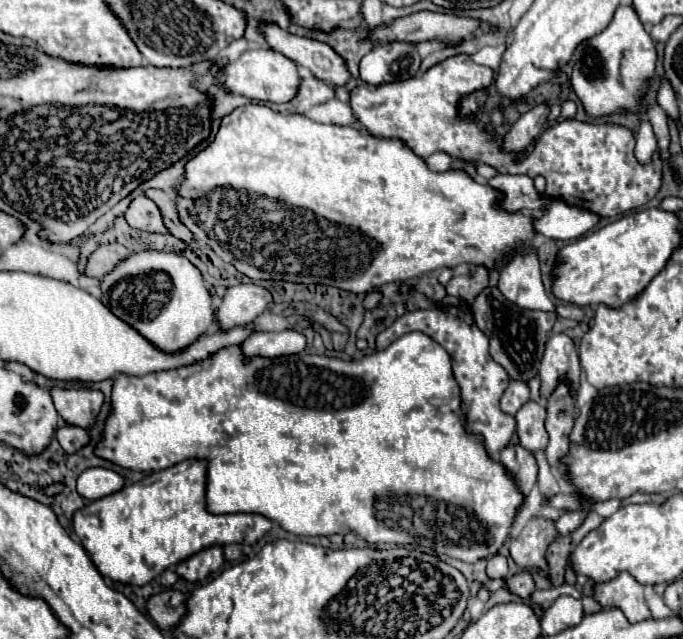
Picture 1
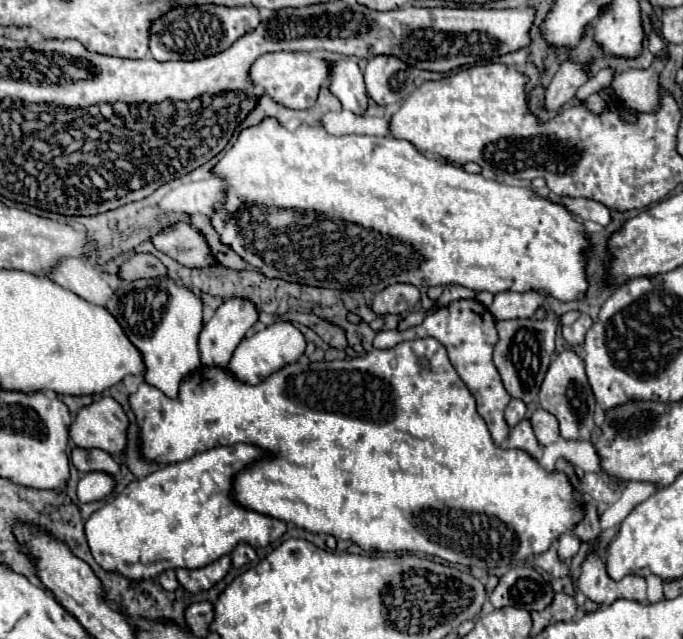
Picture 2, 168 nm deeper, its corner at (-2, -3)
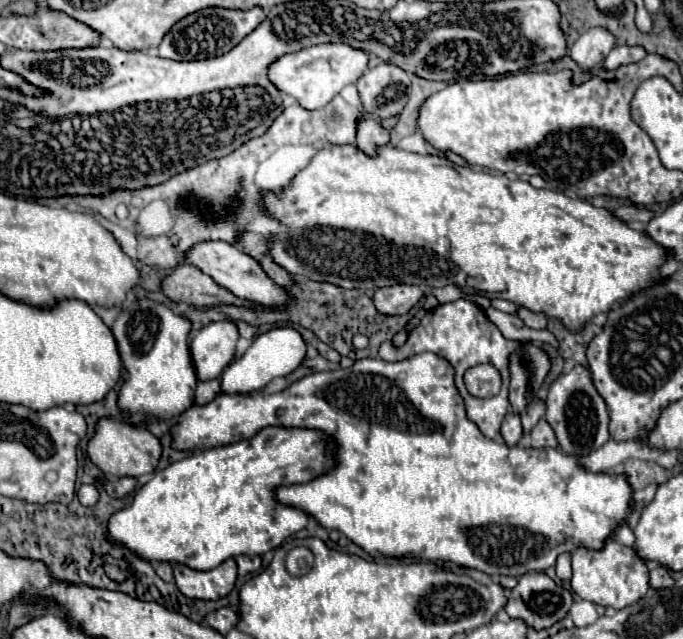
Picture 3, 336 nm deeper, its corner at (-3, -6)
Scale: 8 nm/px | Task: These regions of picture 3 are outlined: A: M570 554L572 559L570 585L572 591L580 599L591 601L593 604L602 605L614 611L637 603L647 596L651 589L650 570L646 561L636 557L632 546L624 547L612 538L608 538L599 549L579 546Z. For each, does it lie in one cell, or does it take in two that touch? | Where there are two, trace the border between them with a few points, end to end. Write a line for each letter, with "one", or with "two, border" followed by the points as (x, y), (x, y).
A: one

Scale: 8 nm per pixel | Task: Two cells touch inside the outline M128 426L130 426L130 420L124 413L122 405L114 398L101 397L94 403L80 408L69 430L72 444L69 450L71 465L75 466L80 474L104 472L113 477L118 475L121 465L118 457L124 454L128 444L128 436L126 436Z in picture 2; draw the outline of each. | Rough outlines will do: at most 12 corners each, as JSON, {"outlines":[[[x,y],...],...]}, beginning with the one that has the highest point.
{"outlines":[[[114,398],[79,409],[69,439],[118,458],[130,420]],[[100,449],[69,450],[80,474],[104,472],[115,477],[120,463]]]}

